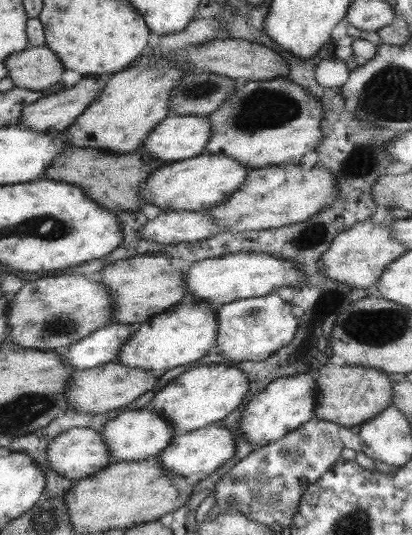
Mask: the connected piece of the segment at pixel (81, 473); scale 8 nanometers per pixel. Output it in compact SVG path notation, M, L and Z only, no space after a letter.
M84 427L68 429L51 439L46 455L49 467L72 481L89 477L109 464L102 433Z

